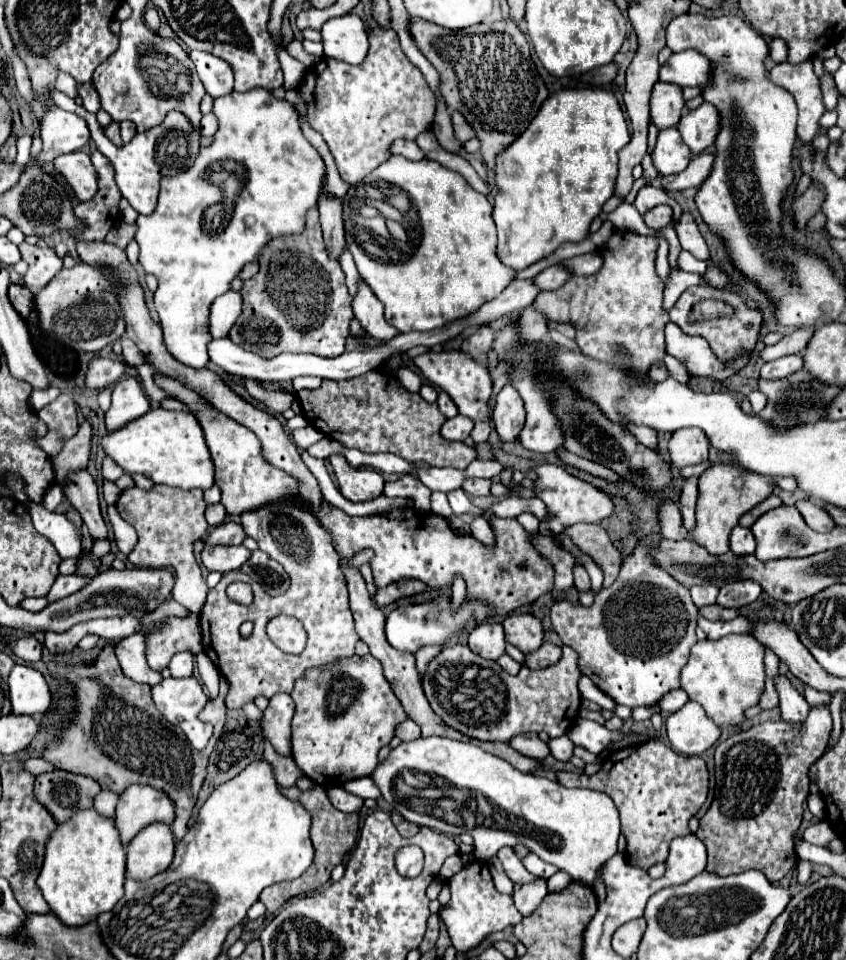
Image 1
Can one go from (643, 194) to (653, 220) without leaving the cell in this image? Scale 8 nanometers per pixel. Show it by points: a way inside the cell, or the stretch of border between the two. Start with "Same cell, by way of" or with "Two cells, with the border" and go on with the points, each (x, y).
Two cells, with the border (643, 216), (648, 211), (650, 211), (650, 209), (653, 209), (654, 207), (657, 207), (661, 204), (666, 204), (669, 205), (673, 210), (673, 224)

